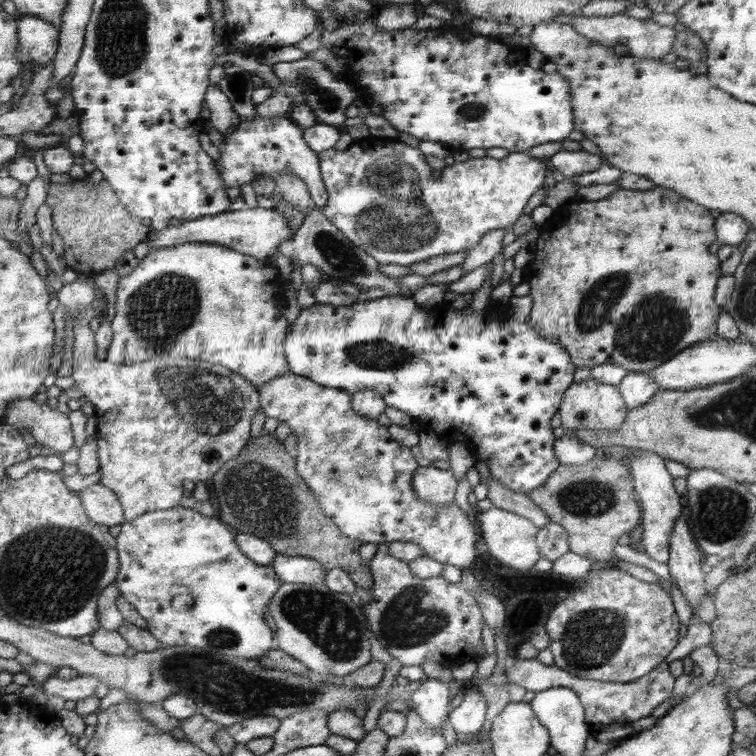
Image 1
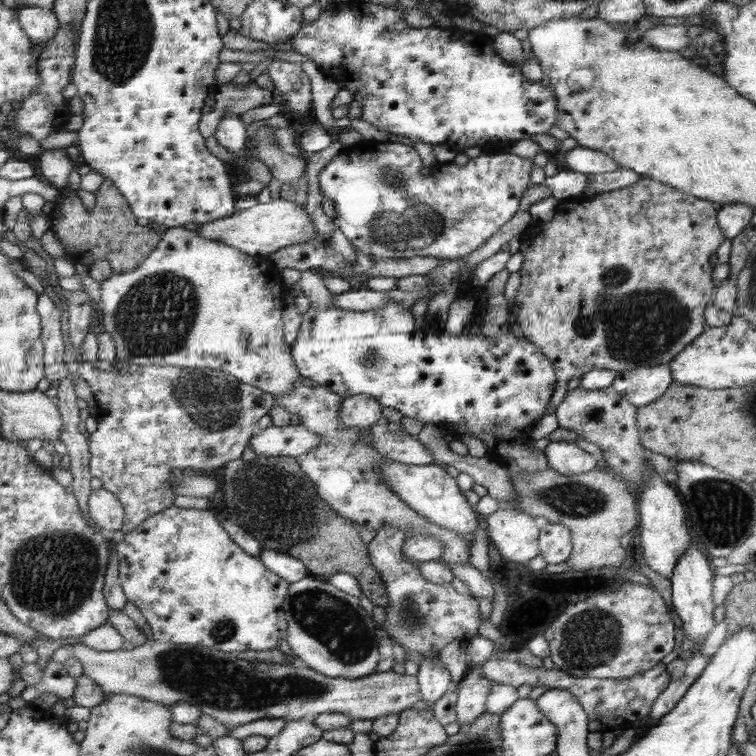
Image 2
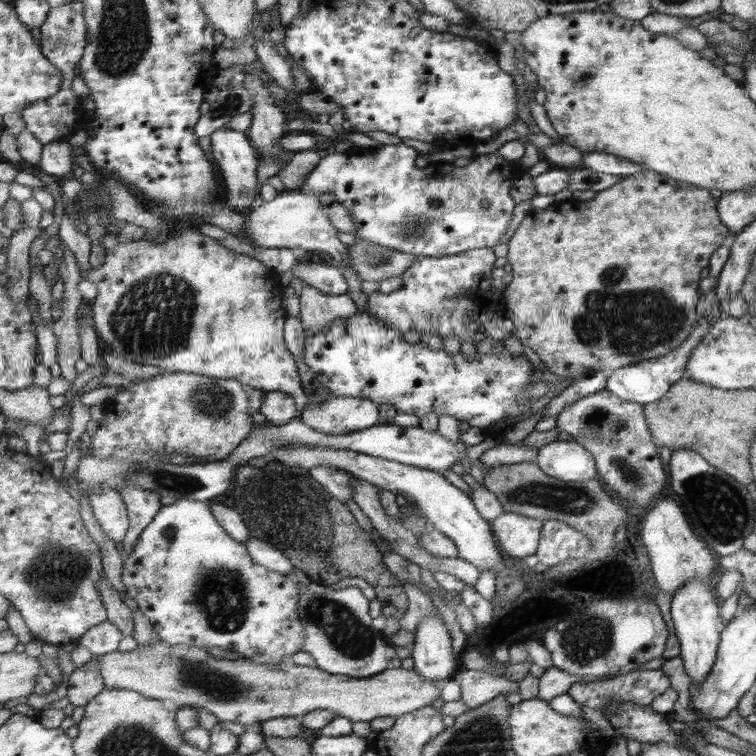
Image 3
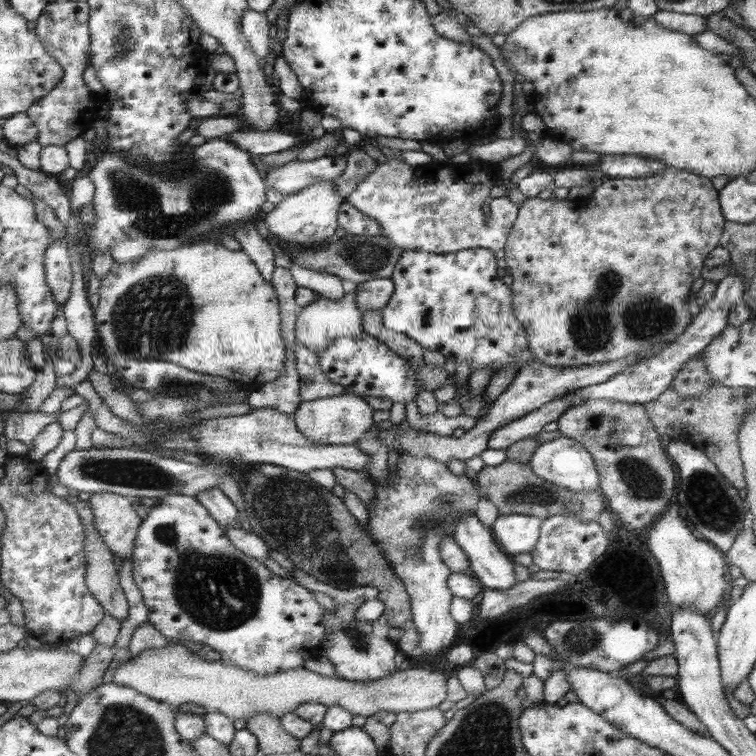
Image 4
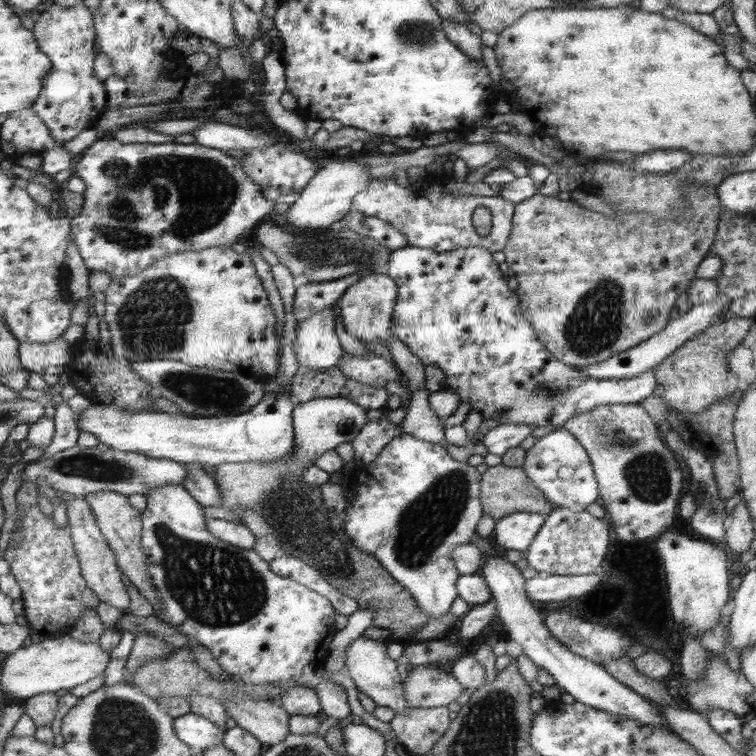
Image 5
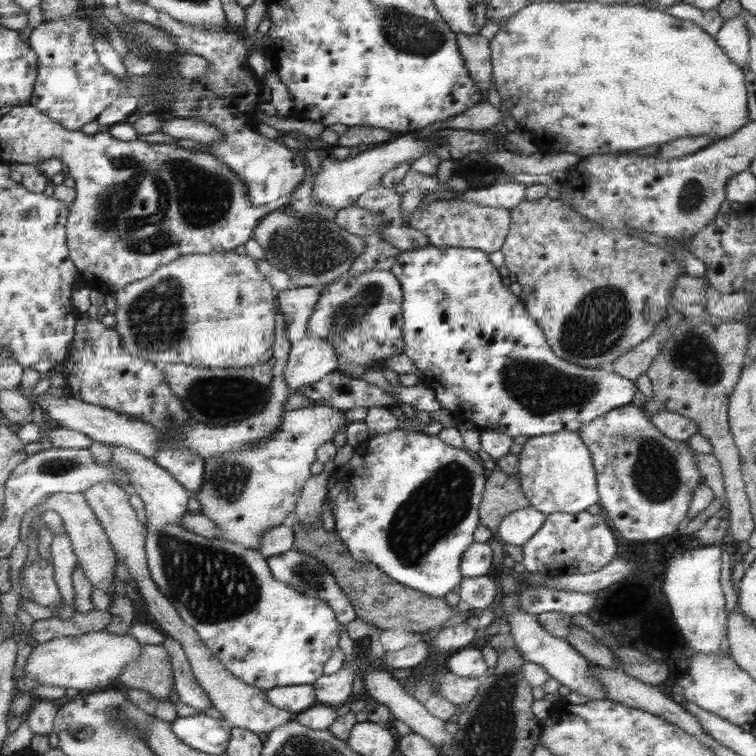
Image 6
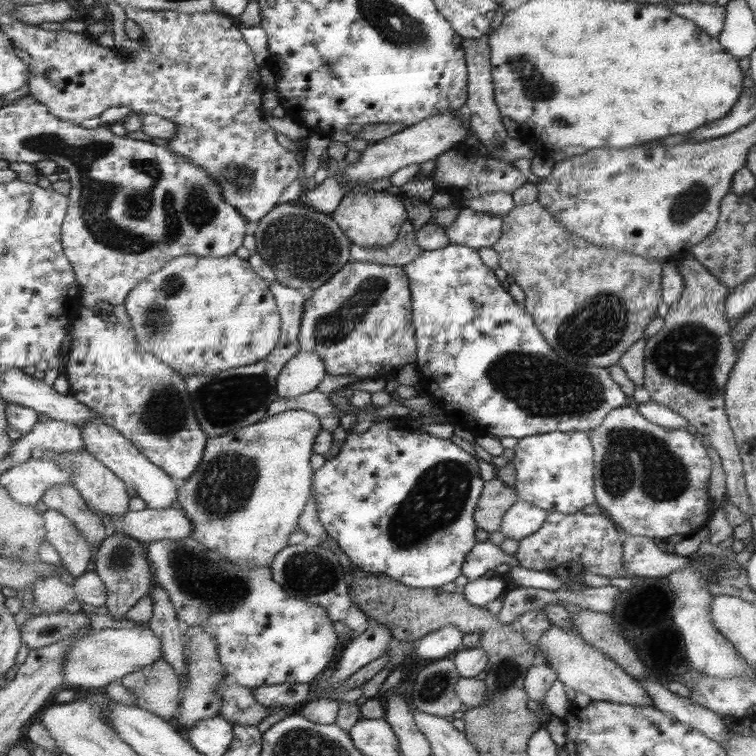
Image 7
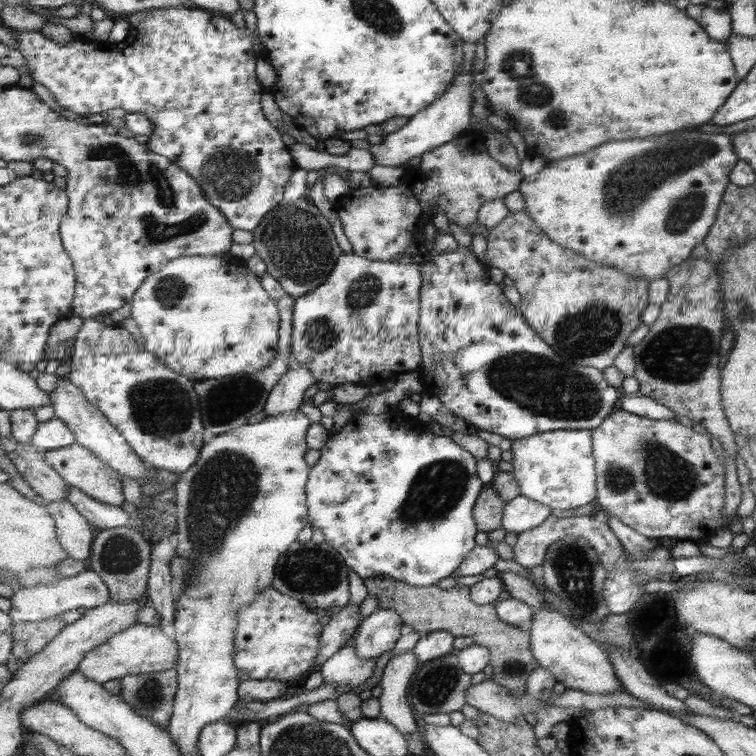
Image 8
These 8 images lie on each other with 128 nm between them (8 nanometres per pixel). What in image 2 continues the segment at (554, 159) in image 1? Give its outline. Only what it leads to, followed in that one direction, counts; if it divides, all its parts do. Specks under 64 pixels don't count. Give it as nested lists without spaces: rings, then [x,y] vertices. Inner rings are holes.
[[[575,147],[566,152],[563,166],[571,172],[580,172],[586,175],[609,172],[620,168],[604,153],[581,147]]]

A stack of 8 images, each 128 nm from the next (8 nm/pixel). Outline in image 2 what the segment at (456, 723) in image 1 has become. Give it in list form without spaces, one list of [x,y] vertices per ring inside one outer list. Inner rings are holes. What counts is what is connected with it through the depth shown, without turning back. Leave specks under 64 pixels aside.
[[[467,670],[458,682],[455,712],[457,724],[469,724],[485,710],[485,699],[493,681],[483,678],[475,670]]]

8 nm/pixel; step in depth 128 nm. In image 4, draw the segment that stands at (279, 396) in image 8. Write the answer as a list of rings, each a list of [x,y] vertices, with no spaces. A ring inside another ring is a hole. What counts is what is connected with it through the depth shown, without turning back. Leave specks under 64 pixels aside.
[[[349,289],[341,299],[331,300],[317,297],[313,303],[309,303],[299,309],[294,326],[295,340],[301,345],[311,349],[317,354],[323,350],[335,337],[349,335],[361,335],[363,333],[361,317],[355,305],[355,290]]]

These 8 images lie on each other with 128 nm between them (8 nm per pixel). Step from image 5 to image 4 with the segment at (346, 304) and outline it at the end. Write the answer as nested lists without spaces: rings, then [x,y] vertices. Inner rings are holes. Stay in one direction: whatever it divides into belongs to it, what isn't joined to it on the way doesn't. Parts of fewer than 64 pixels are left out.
[[[376,278],[367,280],[361,285],[353,286],[355,290],[355,305],[359,314],[363,311],[377,311],[384,307],[392,298],[395,286],[390,278]]]

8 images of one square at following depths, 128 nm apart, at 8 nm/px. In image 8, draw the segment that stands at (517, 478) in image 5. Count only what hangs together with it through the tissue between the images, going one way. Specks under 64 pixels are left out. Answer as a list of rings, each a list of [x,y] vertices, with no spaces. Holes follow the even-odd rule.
[[[489,484],[485,485],[472,511],[476,529],[485,533],[499,529],[506,504],[506,501],[500,498],[495,489],[490,487]]]

